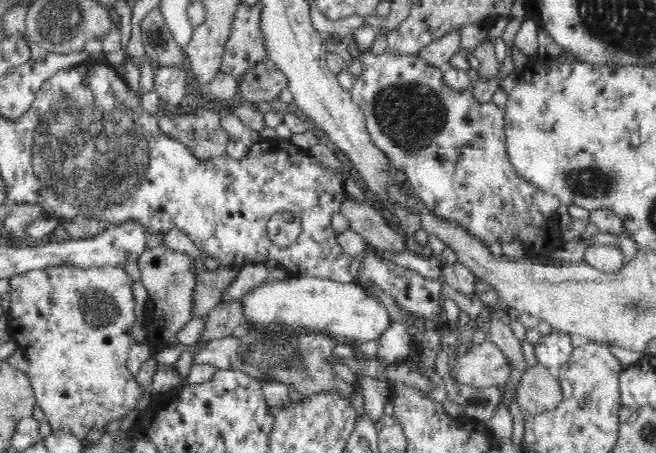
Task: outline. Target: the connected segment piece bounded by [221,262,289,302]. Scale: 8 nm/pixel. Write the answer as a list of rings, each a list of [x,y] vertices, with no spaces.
[[[263,262],[248,263],[240,267],[236,280],[230,284],[230,288],[222,296],[221,302],[230,302],[236,298],[242,299],[250,290],[259,287],[266,279],[286,279],[288,276],[287,270],[280,266],[268,271]]]

